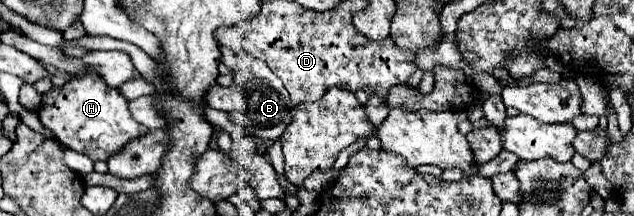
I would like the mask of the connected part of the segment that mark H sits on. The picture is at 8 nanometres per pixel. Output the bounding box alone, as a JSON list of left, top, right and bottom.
[40,72,148,162]

